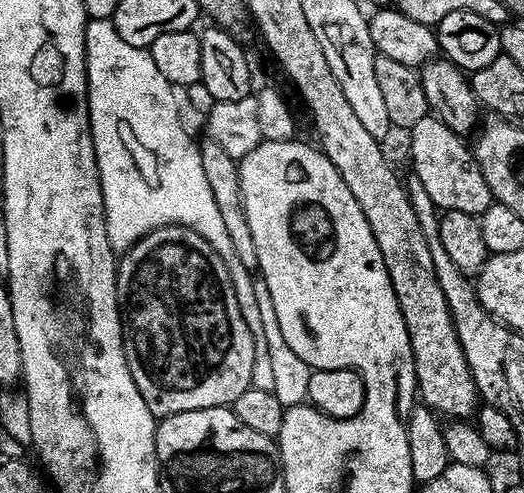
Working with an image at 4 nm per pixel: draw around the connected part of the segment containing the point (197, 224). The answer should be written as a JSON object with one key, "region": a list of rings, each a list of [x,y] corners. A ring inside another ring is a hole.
{"region":[[[89,19],[84,44],[88,62],[88,120],[92,126],[94,153],[104,198],[106,233],[112,250],[117,253],[129,251],[143,235],[159,227],[189,227],[194,229],[194,233],[206,237],[206,241],[210,241],[210,249],[214,249],[214,253],[222,257],[226,273],[230,273],[230,285],[234,285],[234,297],[238,297],[242,321],[246,321],[246,329],[250,329],[250,337],[254,337],[252,386],[274,391],[273,369],[266,347],[265,330],[262,329],[261,314],[257,298],[254,297],[254,275],[242,265],[233,248],[233,242],[230,241],[221,211],[217,208],[209,182],[202,171],[202,157],[197,140],[192,140],[191,133],[184,128],[184,123],[180,120],[180,107],[176,104],[177,92],[172,83],[166,81],[166,77],[162,77],[158,65],[154,65],[151,50],[122,41],[111,19]]]}

